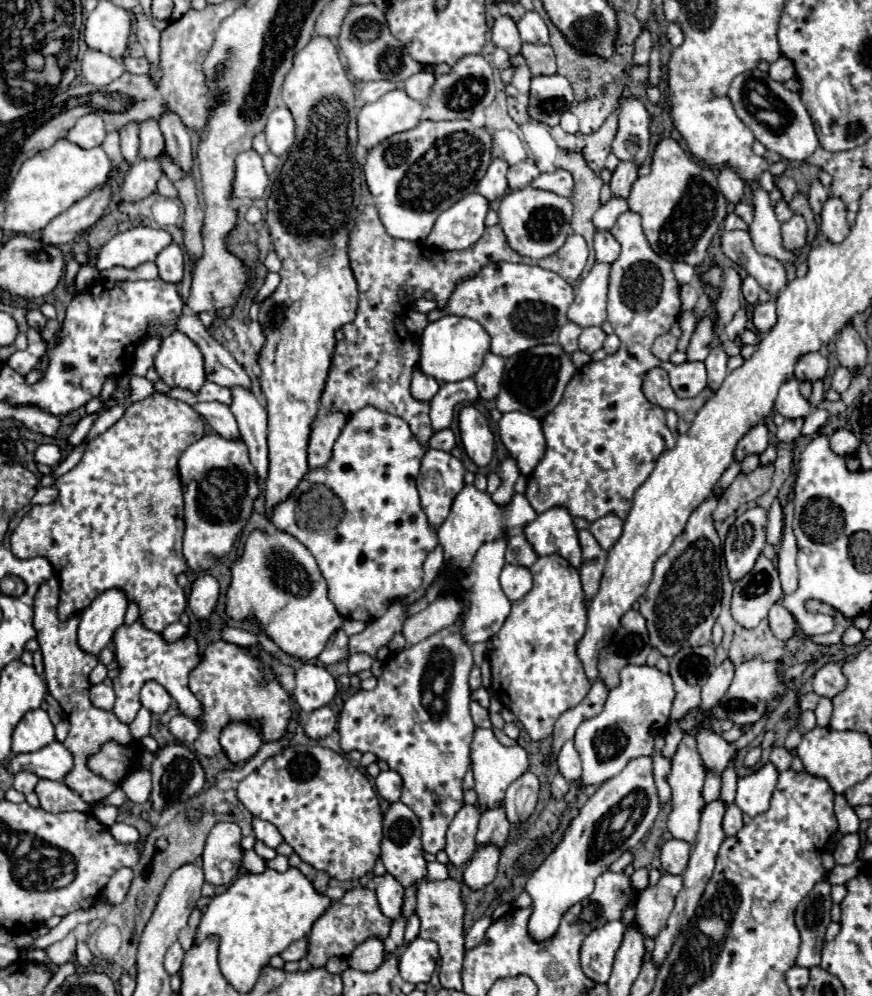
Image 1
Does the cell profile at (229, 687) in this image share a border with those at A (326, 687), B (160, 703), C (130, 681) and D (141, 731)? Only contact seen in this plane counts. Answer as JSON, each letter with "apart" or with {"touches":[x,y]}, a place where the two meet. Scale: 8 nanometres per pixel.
{"A":{"touches":[291,699]},"B":"apart","C":{"touches":[191,690]},"D":"apart"}

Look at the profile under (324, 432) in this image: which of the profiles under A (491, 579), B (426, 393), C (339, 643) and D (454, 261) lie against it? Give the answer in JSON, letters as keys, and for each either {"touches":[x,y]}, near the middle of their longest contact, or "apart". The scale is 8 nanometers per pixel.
{"A":"apart","B":"apart","C":"apart","D":{"touches":[337,410]}}

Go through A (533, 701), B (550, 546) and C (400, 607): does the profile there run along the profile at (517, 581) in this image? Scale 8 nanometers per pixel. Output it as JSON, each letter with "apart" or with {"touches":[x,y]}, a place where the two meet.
{"A":{"touches":[531,587]},"B":"apart","C":"apart"}

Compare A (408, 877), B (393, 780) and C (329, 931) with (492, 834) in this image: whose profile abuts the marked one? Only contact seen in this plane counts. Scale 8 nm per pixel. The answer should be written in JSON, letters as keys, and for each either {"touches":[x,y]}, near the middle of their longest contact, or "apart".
{"A":"apart","B":"apart","C":"apart"}

